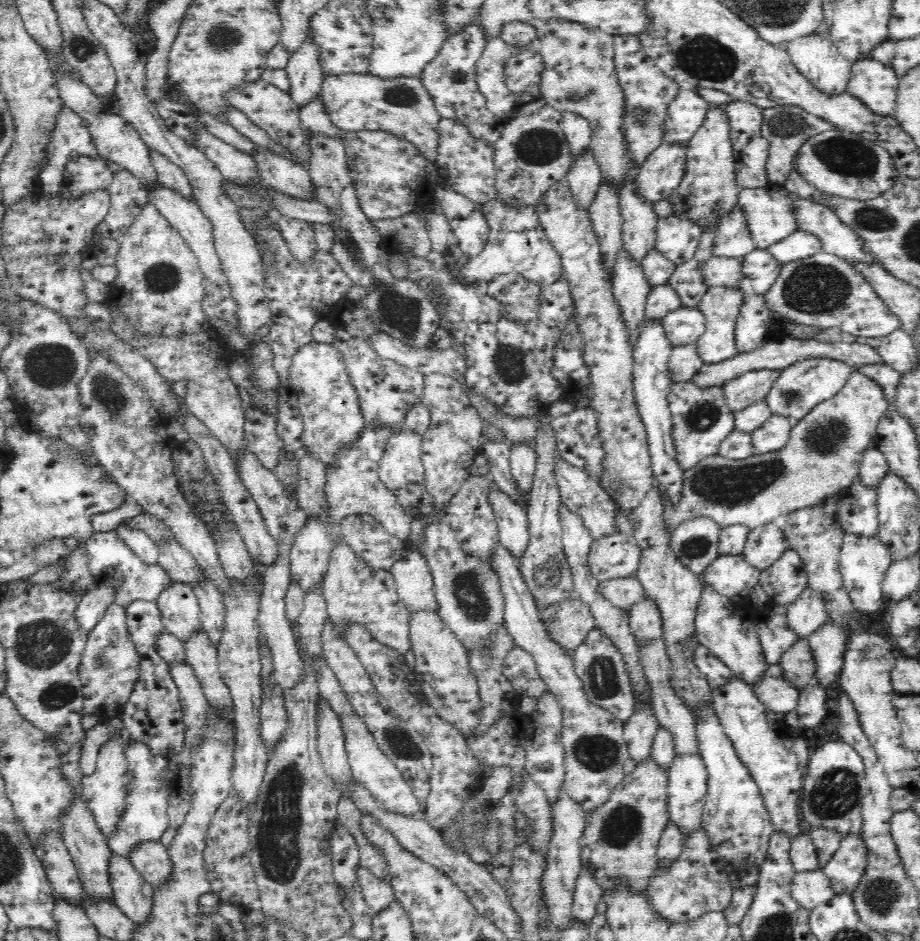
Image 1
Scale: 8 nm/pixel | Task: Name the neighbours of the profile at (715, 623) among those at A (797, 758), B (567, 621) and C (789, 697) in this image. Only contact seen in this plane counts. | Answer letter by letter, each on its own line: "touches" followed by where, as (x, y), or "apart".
A: touches (744, 682)
B: apart
C: touches (763, 677)

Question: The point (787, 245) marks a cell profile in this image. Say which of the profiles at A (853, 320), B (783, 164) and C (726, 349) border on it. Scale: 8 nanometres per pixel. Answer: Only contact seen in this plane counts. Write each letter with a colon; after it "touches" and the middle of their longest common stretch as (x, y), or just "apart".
A: touches (800, 257)
B: apart
C: apart

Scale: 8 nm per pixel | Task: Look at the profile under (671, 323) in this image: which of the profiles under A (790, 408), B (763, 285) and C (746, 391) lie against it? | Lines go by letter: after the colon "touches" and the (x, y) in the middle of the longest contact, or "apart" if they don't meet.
A: apart
B: apart
C: apart

